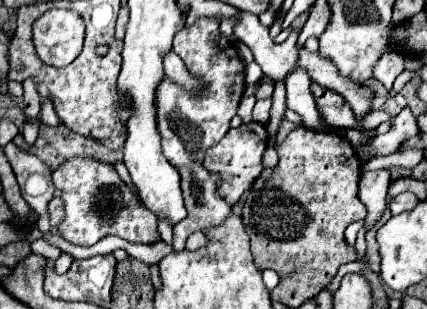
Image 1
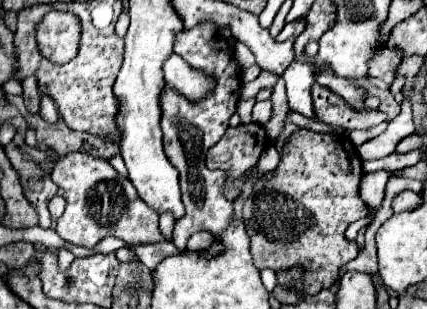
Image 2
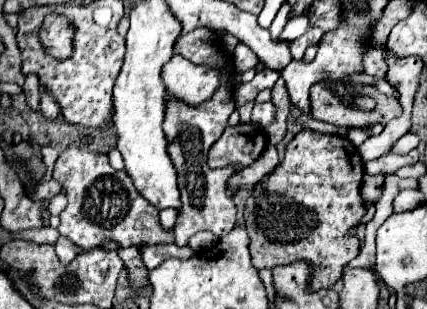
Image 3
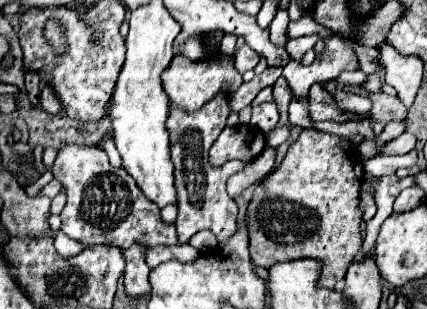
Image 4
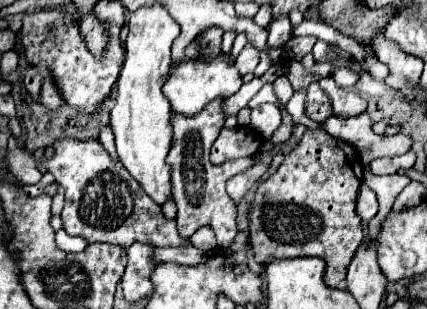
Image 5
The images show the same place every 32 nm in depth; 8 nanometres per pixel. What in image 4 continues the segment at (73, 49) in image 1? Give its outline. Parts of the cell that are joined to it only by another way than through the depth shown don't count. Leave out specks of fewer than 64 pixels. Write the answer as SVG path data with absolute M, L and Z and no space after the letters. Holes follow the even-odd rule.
M48 20L44 26L44 38L54 48L56 54L66 52L66 30L58 20Z

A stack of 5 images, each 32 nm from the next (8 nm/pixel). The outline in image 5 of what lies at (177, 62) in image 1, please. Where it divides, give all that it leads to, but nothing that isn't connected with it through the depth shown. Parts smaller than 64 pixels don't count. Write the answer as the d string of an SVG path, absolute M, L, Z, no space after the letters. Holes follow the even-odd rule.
M220 54L208 62L206 60L188 60L188 58L180 60L180 64L166 74L166 82L164 82L162 90L164 90L166 98L170 100L172 110L186 114L186 116L194 116L212 100L228 98L228 96L236 94L240 86L242 86L242 76L238 74L238 70L234 68L230 58L226 54Z

